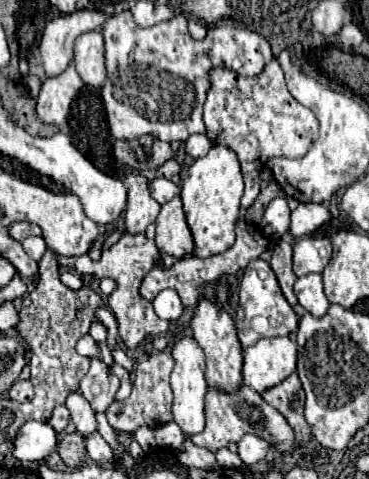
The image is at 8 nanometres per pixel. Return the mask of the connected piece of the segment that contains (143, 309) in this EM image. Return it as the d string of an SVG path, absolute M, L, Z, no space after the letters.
M145 233L141 235L123 235L115 245L111 245L109 249L103 251L99 261L91 261L89 255L81 255L81 257L65 257L65 255L57 255L57 263L59 267L71 267L77 273L91 273L97 279L103 277L111 277L117 281L117 289L109 295L109 309L113 311L115 319L117 319L117 327L119 327L119 339L125 343L125 347L139 347L141 343L145 343L149 337L157 337L167 333L169 329L169 321L159 319L153 311L151 301L143 299L139 293L141 287L141 279L157 265L159 259L159 249L155 245L153 239L147 239Z

